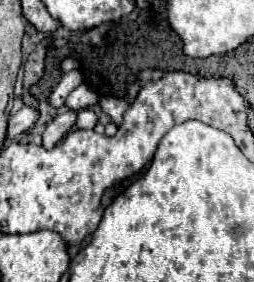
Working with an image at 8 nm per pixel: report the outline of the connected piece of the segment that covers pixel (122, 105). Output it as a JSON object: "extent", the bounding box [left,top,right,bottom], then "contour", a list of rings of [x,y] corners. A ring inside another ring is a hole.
{"extent":[99,96,129,126],"contour":[[[109,96],[109,98],[101,98],[101,100],[99,100],[99,106],[101,106],[101,110],[103,110],[105,114],[109,114],[111,120],[119,126],[121,120],[123,120],[123,112],[127,110],[129,104],[127,104],[125,100],[121,100],[121,98]]]}

